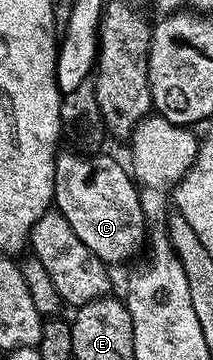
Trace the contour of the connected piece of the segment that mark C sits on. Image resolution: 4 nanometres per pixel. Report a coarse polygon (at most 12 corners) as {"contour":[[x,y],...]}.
{"contour":[[61,150],[55,210],[104,263],[146,243],[140,188],[107,153]]}

